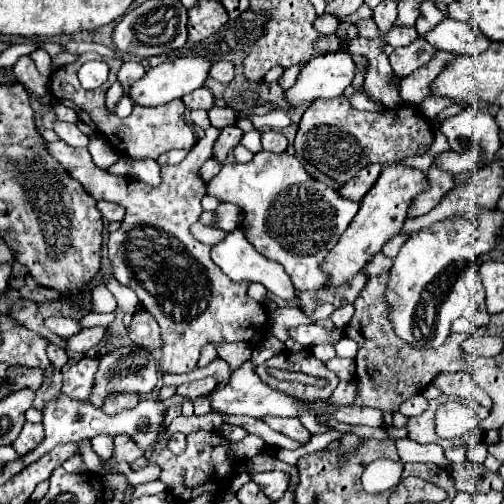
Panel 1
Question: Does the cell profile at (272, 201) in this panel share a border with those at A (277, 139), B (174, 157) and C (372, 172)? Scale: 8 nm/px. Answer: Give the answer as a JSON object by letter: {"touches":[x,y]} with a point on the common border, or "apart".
{"A":{"touches":[272,152]},"B":"apart","C":{"touches":[346,198]}}

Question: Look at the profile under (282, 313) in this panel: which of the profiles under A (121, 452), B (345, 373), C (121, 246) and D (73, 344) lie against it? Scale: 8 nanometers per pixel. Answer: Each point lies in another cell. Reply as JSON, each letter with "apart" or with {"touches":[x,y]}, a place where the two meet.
{"A":"apart","B":"apart","C":{"touches":[269,322]},"D":"apart"}

